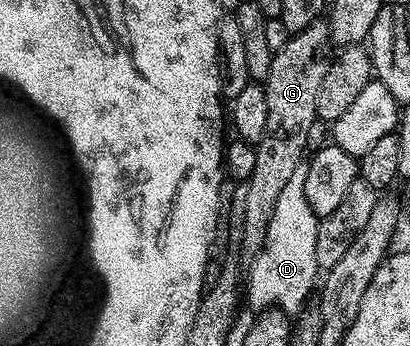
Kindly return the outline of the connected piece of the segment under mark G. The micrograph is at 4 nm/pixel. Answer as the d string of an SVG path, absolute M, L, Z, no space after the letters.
M319 20L308 24L304 32L292 34L284 48L274 51L272 68L268 68L264 83L268 96L268 128L264 128L264 140L256 144L256 168L252 168L252 176L244 186L246 196L240 229L242 250L247 256L257 254L264 244L276 200L280 197L284 184L288 184L292 172L296 172L296 164L304 161L306 145L310 142L310 133L318 118L316 92L331 63L330 45L330 23Z

